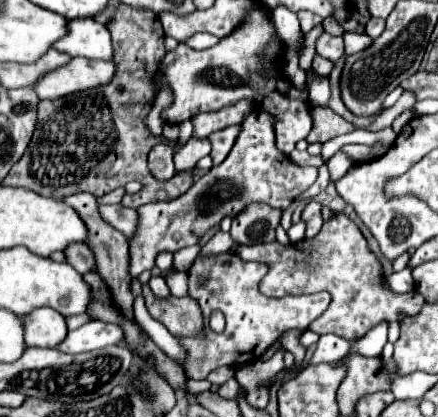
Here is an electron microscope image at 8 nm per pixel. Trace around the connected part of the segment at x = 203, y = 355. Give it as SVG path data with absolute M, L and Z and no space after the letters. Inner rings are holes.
M235 251L219 253L219 255L199 255L189 267L189 297L195 299L203 311L203 333L195 337L179 337L183 347L187 349L187 361L183 363L183 371L187 379L205 379L207 373L221 365L239 367L249 361L259 359L279 337L283 331L301 329L305 331L311 321L315 321L331 303L329 293L315 295L287 295L282 298L263 297L259 295L259 281L267 274L265 263L251 263L239 259ZM205 277L205 285L199 285L197 279ZM221 309L227 327L221 335L209 329L209 315Z

